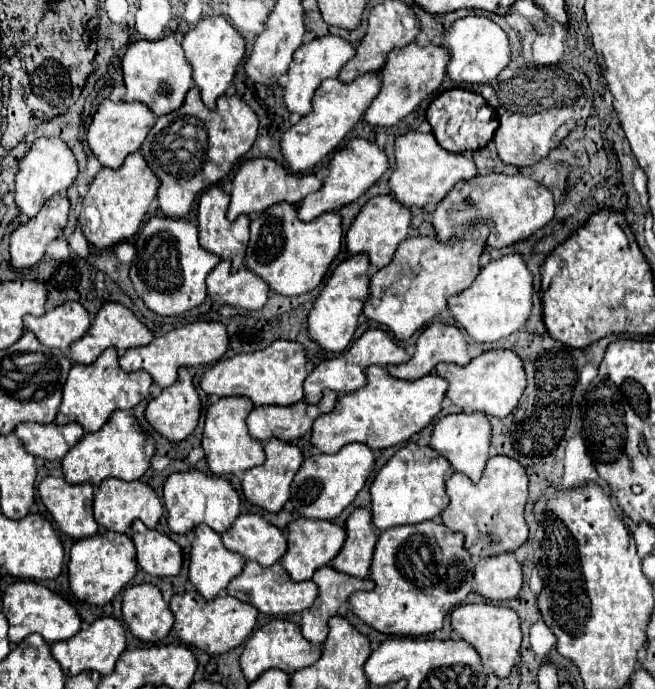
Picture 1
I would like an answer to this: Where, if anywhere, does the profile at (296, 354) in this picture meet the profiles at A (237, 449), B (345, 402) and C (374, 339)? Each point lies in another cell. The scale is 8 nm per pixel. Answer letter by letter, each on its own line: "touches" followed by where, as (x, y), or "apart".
A: touches (238, 397)
B: apart
C: touches (302, 388)

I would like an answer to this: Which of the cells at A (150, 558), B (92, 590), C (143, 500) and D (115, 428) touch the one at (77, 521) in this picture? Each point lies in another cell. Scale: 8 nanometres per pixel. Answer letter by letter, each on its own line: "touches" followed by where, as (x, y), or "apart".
A: apart
B: touches (88, 537)
C: touches (93, 511)
D: touches (77, 483)

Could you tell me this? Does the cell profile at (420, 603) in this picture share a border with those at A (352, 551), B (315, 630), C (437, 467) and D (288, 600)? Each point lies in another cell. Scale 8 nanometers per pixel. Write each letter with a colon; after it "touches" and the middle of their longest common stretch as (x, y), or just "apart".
A: touches (372, 554)
B: touches (363, 590)
C: touches (409, 524)
D: apart

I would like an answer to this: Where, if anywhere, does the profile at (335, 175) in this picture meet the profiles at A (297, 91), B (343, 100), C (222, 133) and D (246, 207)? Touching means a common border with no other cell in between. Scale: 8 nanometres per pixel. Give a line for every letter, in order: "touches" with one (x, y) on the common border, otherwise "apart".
A: apart
B: touches (338, 146)
C: apart
D: touches (311, 193)

